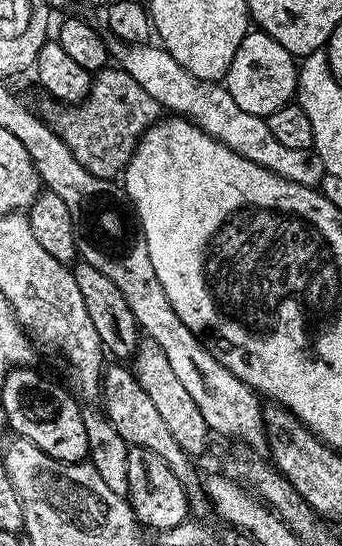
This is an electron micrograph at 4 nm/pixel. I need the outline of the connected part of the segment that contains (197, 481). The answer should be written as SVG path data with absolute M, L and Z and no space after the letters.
M124 364L112 365L105 369L102 379L102 399L104 398L102 408L106 417L114 424L118 436L122 436L122 440L128 442L129 447L145 446L150 452L162 456L162 460L166 460L170 472L174 472L174 476L178 476L178 480L184 486L184 491L188 493L191 509L193 511L202 509L203 506L206 506L206 495L202 489L201 475L196 475L196 470L192 467L193 459L182 447L178 446L178 441L174 440L169 428L166 428L161 413L154 408L153 401L146 396L142 385L136 382L133 371Z

